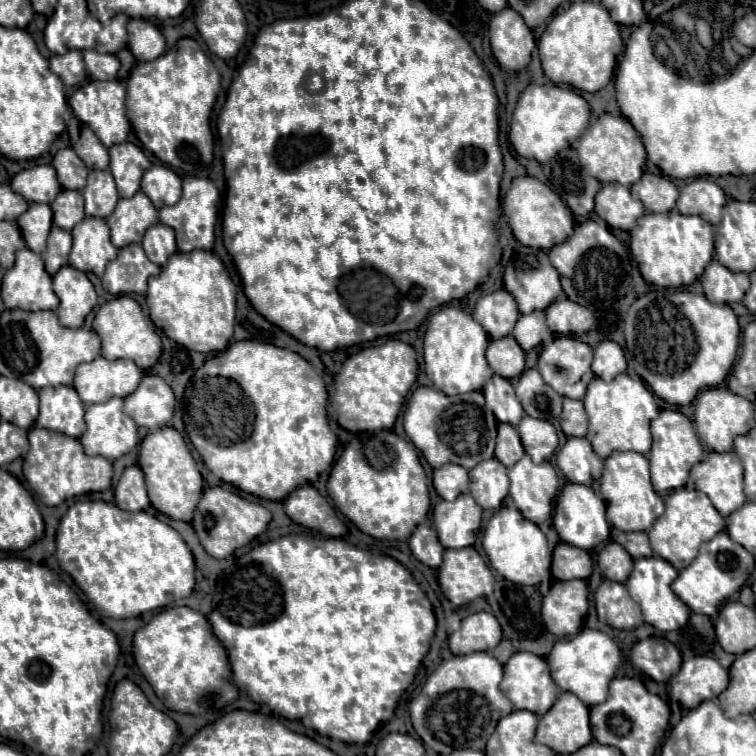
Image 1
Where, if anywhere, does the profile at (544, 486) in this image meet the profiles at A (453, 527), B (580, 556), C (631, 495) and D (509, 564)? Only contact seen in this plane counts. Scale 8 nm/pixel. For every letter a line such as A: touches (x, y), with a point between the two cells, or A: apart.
A: apart
B: apart
C: apart
D: touches (526, 517)

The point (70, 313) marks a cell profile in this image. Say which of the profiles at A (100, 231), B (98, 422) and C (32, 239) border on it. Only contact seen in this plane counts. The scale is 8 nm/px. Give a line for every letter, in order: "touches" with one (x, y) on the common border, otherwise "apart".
A: touches (77, 268)
B: apart
C: apart

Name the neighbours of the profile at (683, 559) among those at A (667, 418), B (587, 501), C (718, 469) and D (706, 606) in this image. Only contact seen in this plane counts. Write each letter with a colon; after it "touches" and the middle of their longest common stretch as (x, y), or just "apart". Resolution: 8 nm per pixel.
A: touches (675, 489)
B: apart
C: touches (708, 499)
D: touches (699, 547)

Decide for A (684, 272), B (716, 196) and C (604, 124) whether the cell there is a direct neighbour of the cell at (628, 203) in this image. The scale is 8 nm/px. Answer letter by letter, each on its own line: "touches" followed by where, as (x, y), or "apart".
A: touches (637, 221)
B: apart
C: touches (616, 183)

